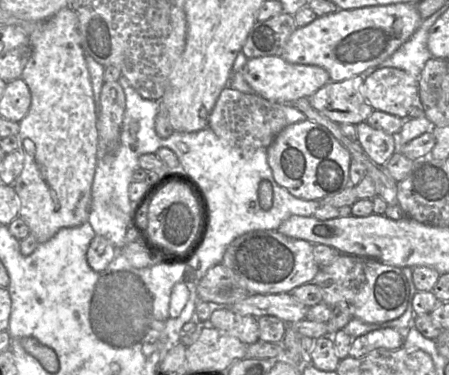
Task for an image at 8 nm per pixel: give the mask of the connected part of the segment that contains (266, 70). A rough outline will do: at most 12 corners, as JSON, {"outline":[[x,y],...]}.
{"outline":[[279,56],[248,59],[256,95],[276,103],[308,98],[326,69]]}

